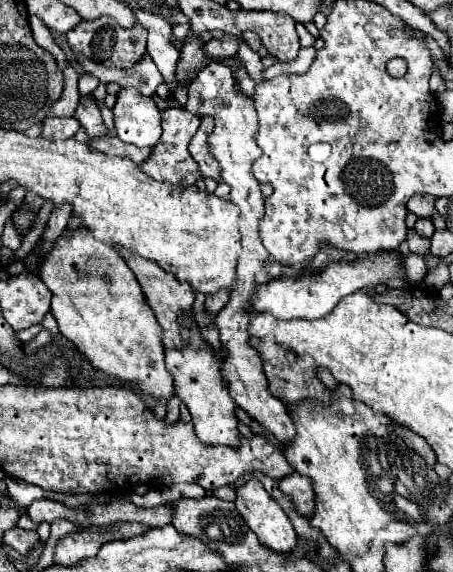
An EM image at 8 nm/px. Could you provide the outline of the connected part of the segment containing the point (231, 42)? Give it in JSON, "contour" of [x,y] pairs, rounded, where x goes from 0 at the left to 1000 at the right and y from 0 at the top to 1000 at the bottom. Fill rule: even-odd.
{"contour":[[[494,59],[490,66],[472,66],[464,70],[455,80],[450,80],[450,91],[468,101],[486,101],[486,98],[517,98],[525,91],[525,77],[530,77],[530,66],[525,63],[508,63],[508,59]]]}

